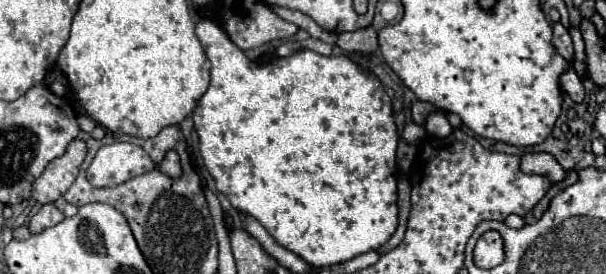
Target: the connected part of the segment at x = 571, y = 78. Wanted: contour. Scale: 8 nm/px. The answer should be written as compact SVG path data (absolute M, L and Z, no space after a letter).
M573 68L561 76L561 86L563 86L563 90L571 96L571 100L573 100L573 102L581 102L581 100L585 98L583 82L579 80L579 76L575 74L575 70L573 70Z

